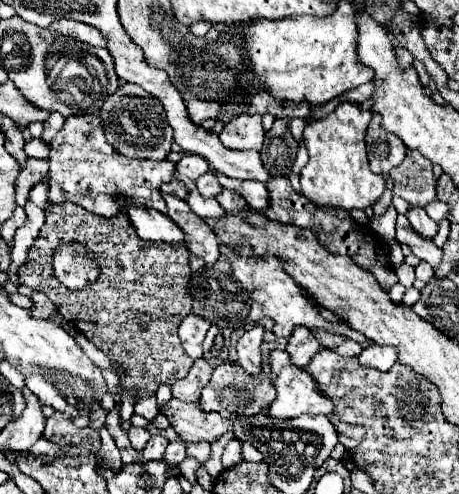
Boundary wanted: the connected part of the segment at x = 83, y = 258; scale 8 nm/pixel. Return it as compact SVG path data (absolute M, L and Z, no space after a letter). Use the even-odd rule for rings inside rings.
M64 243L54 253L54 273L68 289L84 289L98 279L100 265L84 243Z

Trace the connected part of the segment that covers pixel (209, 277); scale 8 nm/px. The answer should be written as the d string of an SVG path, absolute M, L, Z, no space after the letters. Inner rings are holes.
M220 245L220 259L214 265L206 265L198 273L192 273L188 289L194 301L192 311L222 327L236 329L244 323L256 323L262 317L270 317L274 319L276 337L290 337L298 325L304 325L308 329L326 329L335 334L346 335L363 348L370 344L362 333L355 331L350 325L324 319L316 299L286 273L284 261L278 257L256 257L250 245L242 245L238 249Z

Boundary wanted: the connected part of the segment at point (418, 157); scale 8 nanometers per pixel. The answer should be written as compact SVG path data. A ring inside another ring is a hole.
M408 151L404 161L390 173L394 181L394 195L400 195L410 205L424 207L438 199L432 163L420 151Z

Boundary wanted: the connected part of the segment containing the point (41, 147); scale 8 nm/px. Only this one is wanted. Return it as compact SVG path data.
M36 137L36 139L30 139L30 141L26 143L24 151L26 151L26 155L28 155L28 157L36 157L36 159L48 159L50 145L48 145L48 143L44 143L40 137Z

